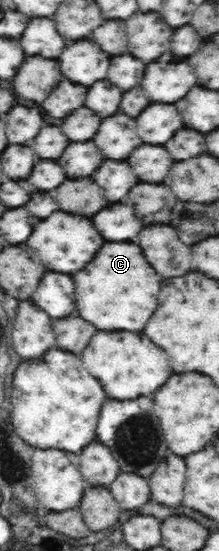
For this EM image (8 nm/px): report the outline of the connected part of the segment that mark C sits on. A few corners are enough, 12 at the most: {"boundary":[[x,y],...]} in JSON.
{"boundary":[[106,243],[76,283],[80,317],[142,331],[162,277],[136,243]]}

